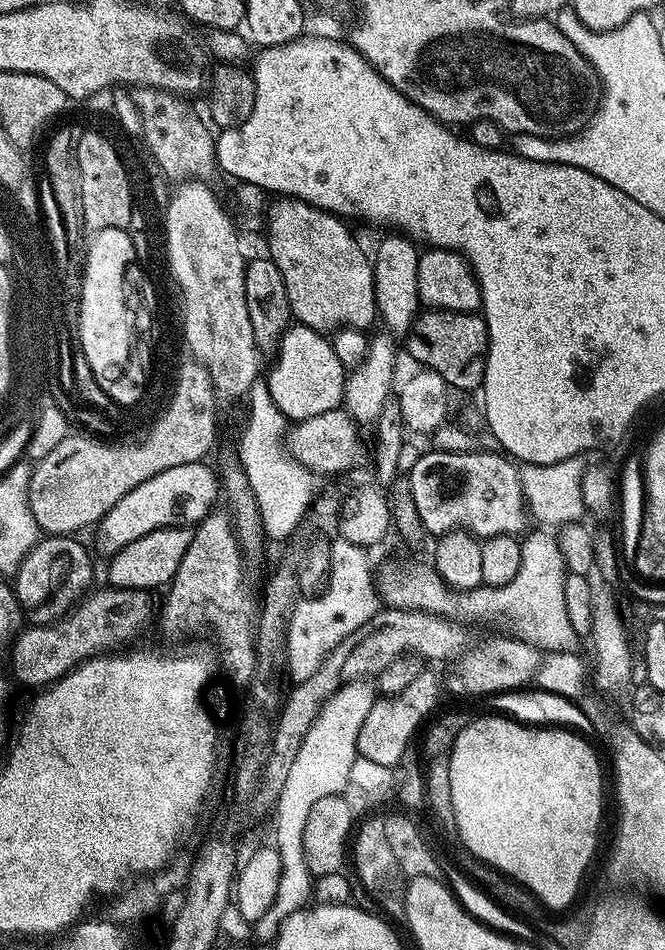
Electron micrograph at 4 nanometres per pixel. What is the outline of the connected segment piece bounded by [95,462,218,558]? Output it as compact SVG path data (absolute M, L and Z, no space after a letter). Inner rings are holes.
M206 464L170 466L170 470L162 470L162 474L154 474L154 478L134 486L130 494L121 498L100 519L95 529L97 550L104 558L111 558L119 548L134 542L134 538L142 538L142 534L150 534L159 528L187 528L205 520L213 511L216 496L218 500L218 477Z

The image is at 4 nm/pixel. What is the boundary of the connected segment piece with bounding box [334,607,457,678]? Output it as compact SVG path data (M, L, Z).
M385 607L382 610L380 628L374 628L358 642L356 648L350 648L352 652L348 654L346 664L335 665L335 675L348 678L356 673L378 674L393 658L405 654L417 654L428 662L444 660L452 651L457 651L455 630L457 631L453 623L443 617L431 616L424 612L407 612L404 608Z

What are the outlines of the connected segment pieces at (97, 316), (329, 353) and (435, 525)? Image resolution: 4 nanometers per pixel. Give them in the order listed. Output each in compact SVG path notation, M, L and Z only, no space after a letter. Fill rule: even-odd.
M114 228L91 233L86 244L82 269L83 282L86 284L86 306L79 321L79 343L93 377L104 391L114 388L114 381L122 371L120 364L124 364L124 356L130 346L128 338L133 331L132 321L128 304L120 295L120 290L126 285L124 275L128 272L128 263L131 260L133 262L135 256L135 246L129 233Z
M293 323L280 339L274 359L276 365L266 377L266 383L270 398L289 421L309 420L344 404L346 369L342 362L338 362L338 354L334 354L332 341L327 335L315 332L302 323Z
M428 450L425 456L413 462L412 473L407 473L406 478L428 534L439 538L445 532L467 530L473 536L483 538L498 534L516 536L525 531L526 501L520 489L517 465L507 455L497 454L494 450Z

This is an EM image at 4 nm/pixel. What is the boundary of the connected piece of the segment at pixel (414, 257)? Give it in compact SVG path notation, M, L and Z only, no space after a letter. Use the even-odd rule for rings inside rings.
M388 234L384 241L376 248L376 256L371 257L372 273L374 274L374 298L379 323L385 324L387 331L393 337L404 338L412 331L412 323L416 320L422 305L418 298L418 258L420 252L417 245L402 234Z

